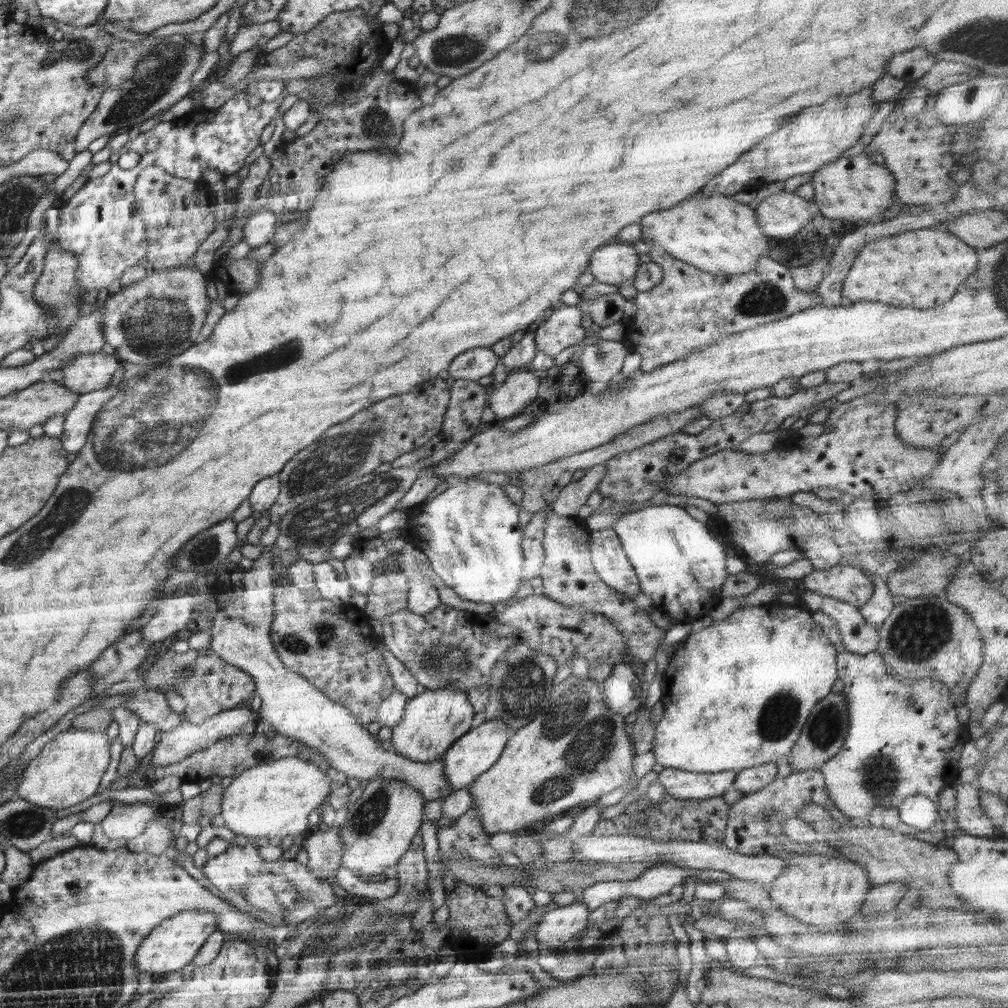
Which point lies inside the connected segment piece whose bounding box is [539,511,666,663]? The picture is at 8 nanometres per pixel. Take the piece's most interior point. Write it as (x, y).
(568, 576)

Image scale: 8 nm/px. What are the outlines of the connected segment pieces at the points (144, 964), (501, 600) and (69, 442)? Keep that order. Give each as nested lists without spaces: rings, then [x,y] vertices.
[[[182,911],[156,925],[136,952],[135,963],[139,972],[137,993],[144,994],[147,991],[147,985],[152,980],[162,977],[164,973],[180,970],[191,963],[202,944],[217,930],[219,930],[217,916],[210,911]]]
[[[474,476],[456,479],[452,487],[434,497],[430,503],[423,503],[421,512],[408,518],[404,535],[408,542],[428,556],[434,572],[460,598],[472,602],[488,602],[499,607],[518,593],[525,583],[521,547],[524,531],[518,521],[519,509],[496,484],[488,484]]]
[[[116,386],[80,395],[79,402],[66,415],[63,434],[59,436],[59,439],[63,440],[63,447],[68,449],[68,452],[77,453],[82,450],[94,426],[96,416],[106,408],[106,404],[118,392],[120,389]]]

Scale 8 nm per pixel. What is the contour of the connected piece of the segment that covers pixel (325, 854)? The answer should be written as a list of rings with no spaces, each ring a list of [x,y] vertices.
[[[334,826],[326,830],[312,834],[304,841],[304,848],[308,853],[306,865],[312,874],[320,880],[327,880],[341,866],[342,842],[340,842],[338,827]]]

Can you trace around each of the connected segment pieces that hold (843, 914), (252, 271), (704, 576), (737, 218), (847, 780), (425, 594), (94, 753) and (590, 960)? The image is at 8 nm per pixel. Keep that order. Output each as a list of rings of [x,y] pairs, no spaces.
[[[789,854],[785,858],[784,872],[767,885],[769,897],[780,910],[808,924],[808,932],[828,930],[830,926],[836,928],[836,924],[852,918],[872,888],[867,870],[847,857]]]
[[[230,253],[215,261],[209,275],[214,282],[221,281],[228,294],[242,295],[256,288],[260,278],[260,269],[265,262],[252,262],[249,258],[232,258]]]
[[[664,503],[626,513],[611,526],[621,539],[622,548],[634,567],[641,593],[649,596],[654,609],[663,611],[680,623],[699,625],[707,621],[710,611],[722,600],[722,587],[729,575],[726,571],[724,542],[712,528],[710,534],[706,524],[708,523],[694,520],[684,506]]]
[[[698,192],[690,198],[679,202],[674,208],[664,212],[652,212],[640,220],[642,226],[641,240],[661,246],[668,254],[682,262],[691,264],[704,272],[740,274],[753,271],[757,262],[768,256],[768,238],[756,224],[755,210],[749,205],[738,203],[730,195],[703,195]]]
[[[813,612],[812,619],[822,627],[823,633],[836,649],[837,678],[844,682],[841,692],[846,699],[849,712],[849,729],[843,745],[829,761],[818,768],[824,775],[825,789],[831,797],[831,802],[843,812],[844,816],[850,818],[853,824],[884,827],[884,830],[902,833],[933,845],[936,845],[938,840],[944,841],[945,839],[940,836],[928,838],[920,830],[908,827],[900,820],[898,810],[905,798],[916,794],[924,794],[939,808],[938,795],[951,784],[955,784],[960,775],[958,760],[964,742],[960,736],[961,723],[958,721],[958,710],[951,702],[949,688],[940,681],[932,682],[930,679],[922,679],[915,683],[898,680],[887,671],[879,652],[868,654],[848,652],[844,648],[836,622],[828,614]]]
[[[414,574],[410,578],[410,592],[407,592],[407,607],[414,614],[428,614],[440,604],[438,590],[432,580],[424,574]]]
[[[70,728],[51,740],[23,772],[17,798],[54,810],[67,809],[90,798],[99,788],[100,778],[110,764],[110,738],[100,731]]]
[[[539,946],[538,963],[550,977],[560,982],[574,981],[589,974],[596,960],[596,949],[583,950],[578,958],[578,949],[565,953],[565,958],[555,958],[555,951],[547,946]]]

